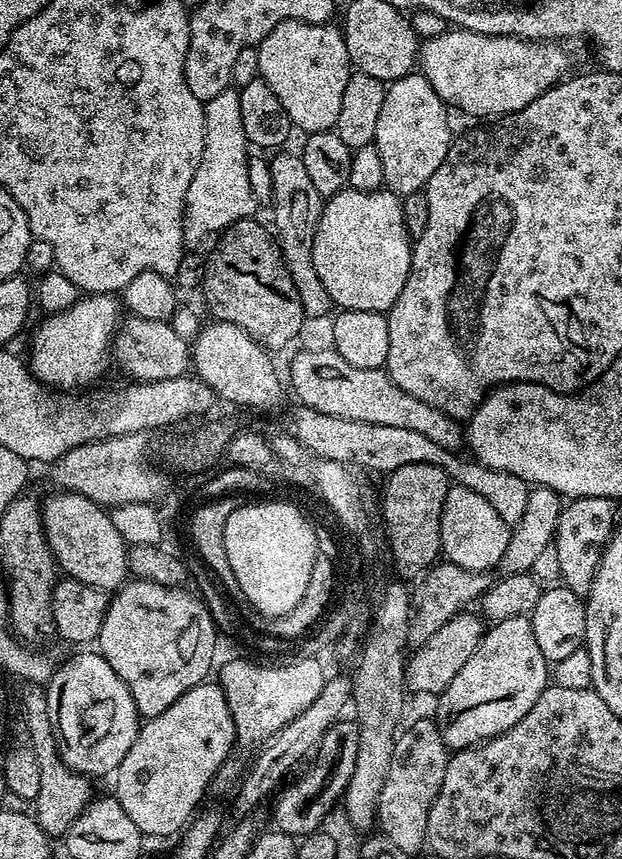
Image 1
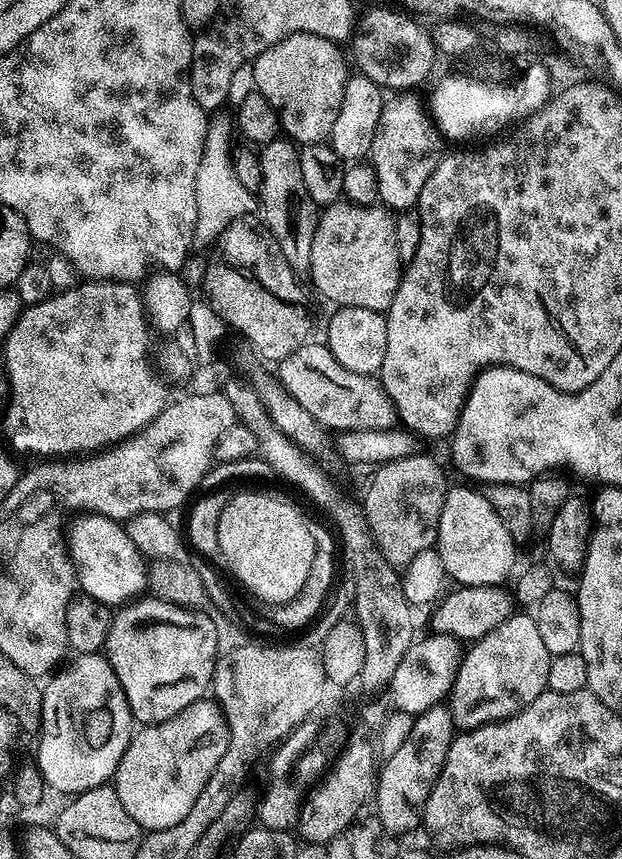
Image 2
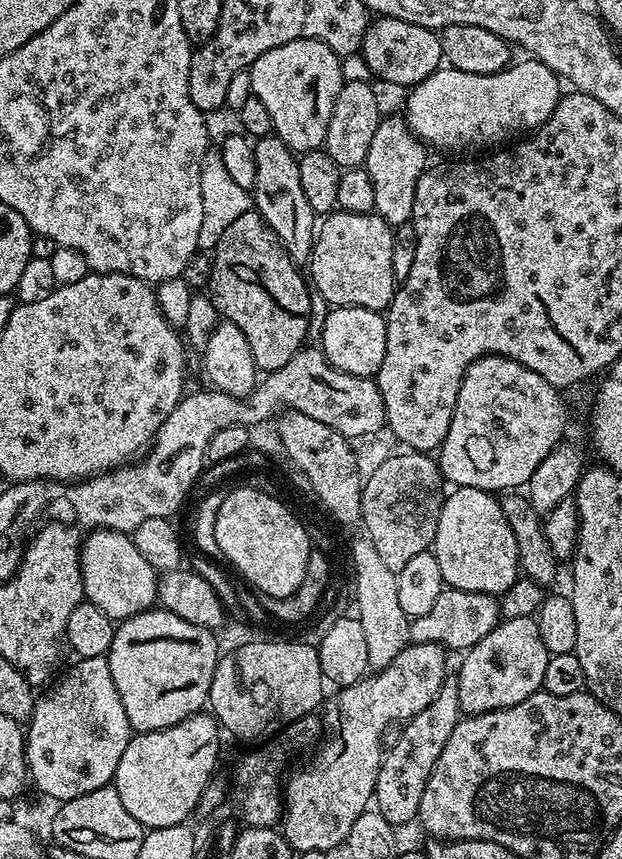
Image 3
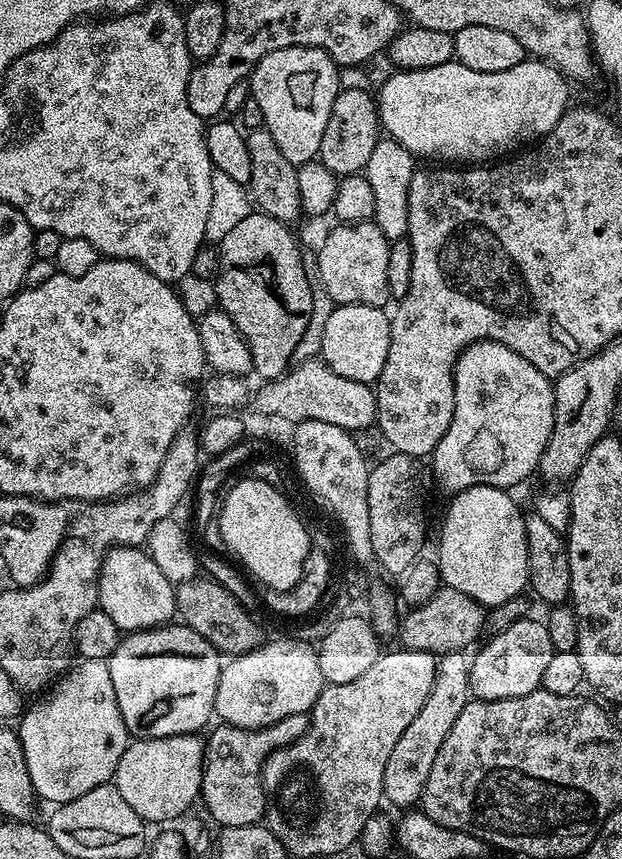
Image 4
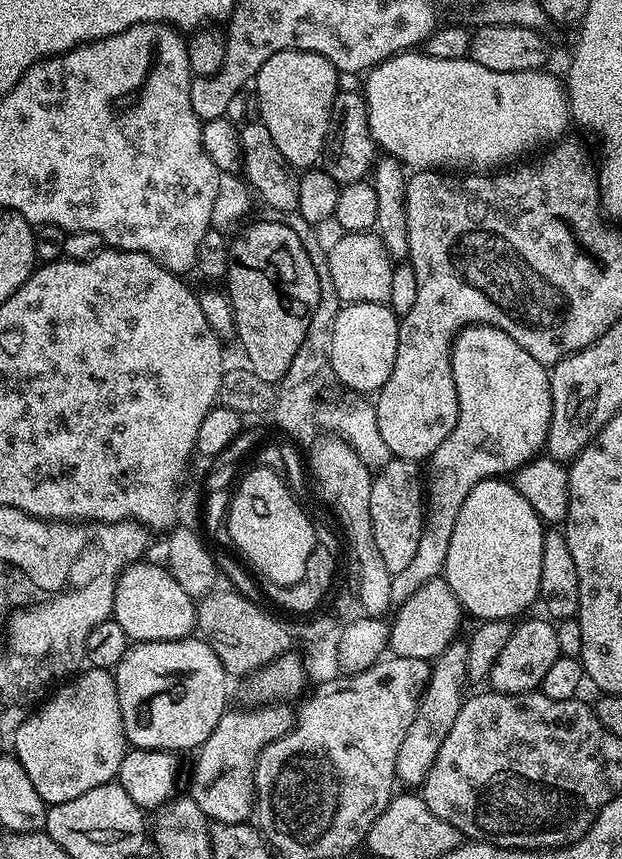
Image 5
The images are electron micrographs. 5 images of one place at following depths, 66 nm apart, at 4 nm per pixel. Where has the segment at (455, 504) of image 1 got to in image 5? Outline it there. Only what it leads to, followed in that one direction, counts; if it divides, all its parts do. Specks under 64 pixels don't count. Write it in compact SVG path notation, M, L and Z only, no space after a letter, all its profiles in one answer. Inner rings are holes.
M504 478L478 482L466 494L462 510L454 522L454 530L449 534L450 546L446 550L446 566L442 579L458 598L460 607L469 617L477 616L477 621L512 620L519 617L533 603L537 603L542 580L542 558L544 557L545 521L522 498L515 483Z

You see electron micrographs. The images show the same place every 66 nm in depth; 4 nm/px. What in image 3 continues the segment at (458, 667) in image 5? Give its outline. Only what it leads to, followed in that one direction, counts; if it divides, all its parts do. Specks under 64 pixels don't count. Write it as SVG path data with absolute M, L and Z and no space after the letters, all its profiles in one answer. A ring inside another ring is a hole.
M448 678L445 679L444 685L438 690L434 702L430 702L430 706L426 706L426 710L414 714L412 719L399 729L399 731L401 730L400 737L393 742L392 752L385 751L383 753L380 769L378 770L378 778L376 779L374 804L381 814L385 816L388 823L401 826L401 824L410 823L411 820L413 823L419 817L422 794L426 790L426 782L430 782L430 774L434 770L438 758L442 758L442 750L446 746L446 741L450 738L450 734L454 734L454 726L460 719L462 719L462 713L458 702L458 686L455 679Z

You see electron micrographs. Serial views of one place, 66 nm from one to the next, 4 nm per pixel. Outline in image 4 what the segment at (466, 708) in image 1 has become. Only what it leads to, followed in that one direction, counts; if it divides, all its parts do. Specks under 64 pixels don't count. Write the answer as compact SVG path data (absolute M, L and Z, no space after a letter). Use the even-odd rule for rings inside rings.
M525 618L495 633L492 641L472 656L470 670L471 695L477 700L505 700L530 694L540 687L542 673L553 654L550 630L543 619Z

